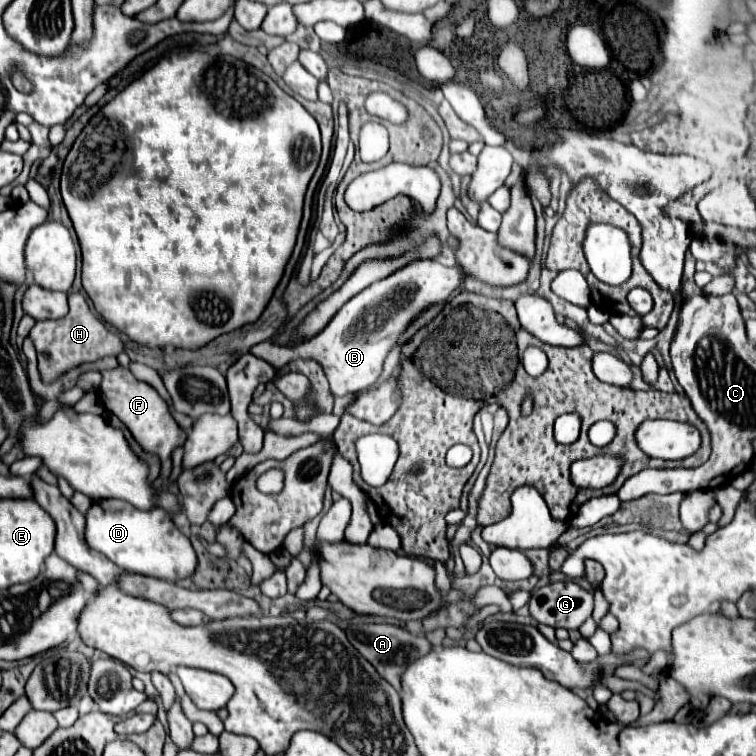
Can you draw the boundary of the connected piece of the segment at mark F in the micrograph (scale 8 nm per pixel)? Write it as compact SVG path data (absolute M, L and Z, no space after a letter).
M118 366L114 370L102 370L102 384L98 390L102 392L102 404L126 424L126 428L132 432L134 440L144 448L144 452L152 452L160 458L160 476L168 478L172 472L172 452L186 440L186 432L172 418L168 404L150 384L136 380L132 372L124 366Z

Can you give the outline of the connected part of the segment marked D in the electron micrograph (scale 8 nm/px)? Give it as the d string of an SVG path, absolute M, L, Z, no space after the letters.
M94 500L94 506L86 514L86 542L94 550L106 554L116 566L122 566L122 570L130 570L134 574L152 576L152 578L160 578L160 580L170 580L170 582L186 580L194 574L194 570L198 566L196 552L192 548L190 538L186 538L174 526L170 514L162 508L152 508L152 510L142 512L122 500Z

